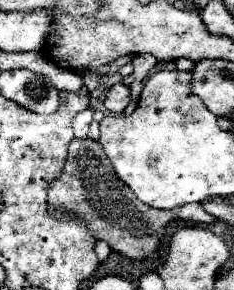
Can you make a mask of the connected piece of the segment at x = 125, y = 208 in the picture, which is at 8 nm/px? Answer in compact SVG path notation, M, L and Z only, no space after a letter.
M73 138L61 176L49 184L47 202L51 210L65 208L69 212L81 214L97 240L107 242L113 250L135 260L147 258L157 248L159 240L163 238L165 224L173 218L190 218L194 222L202 223L212 223L216 220L204 210L201 203L190 203L173 210L157 210L143 204L139 198L135 198L133 190L129 190L129 186L119 180L103 146L99 142L93 142L91 138Z

